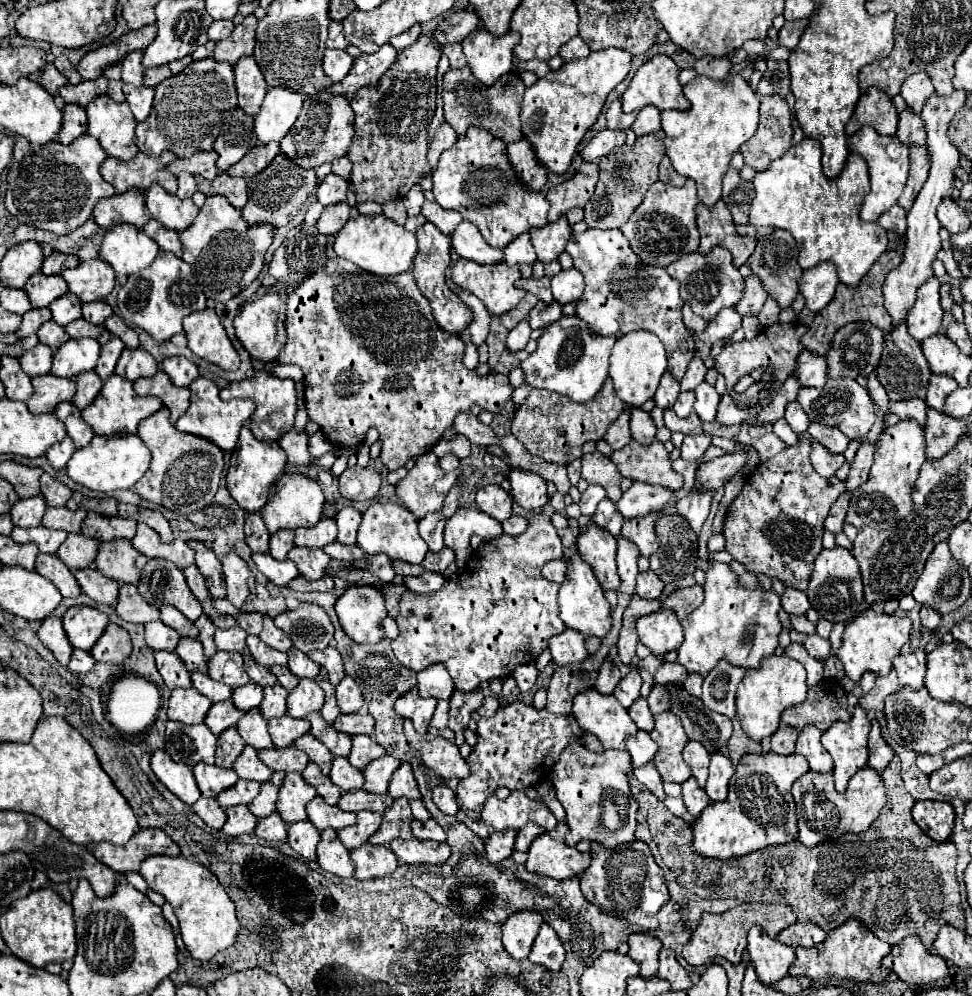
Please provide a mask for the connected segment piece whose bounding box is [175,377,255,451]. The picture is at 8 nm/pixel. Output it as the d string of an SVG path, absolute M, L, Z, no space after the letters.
M197 377L189 385L189 389L191 389L191 405L185 411L185 415L181 415L181 419L175 423L175 427L183 433L193 433L193 435L199 435L199 437L205 437L205 439L213 439L213 443L217 443L223 451L235 449L241 427L249 421L249 417L255 411L253 399L223 401L219 397L219 387L215 385L215 381L211 381L207 377Z

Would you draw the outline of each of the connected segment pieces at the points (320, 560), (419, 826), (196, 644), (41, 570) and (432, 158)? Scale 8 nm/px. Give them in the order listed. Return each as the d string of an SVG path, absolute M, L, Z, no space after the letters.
M293 547L287 555L291 561L295 561L299 573L307 579L321 579L325 575L329 555L325 555L323 549L309 549L309 547Z
M413 819L411 823L413 827L413 837L417 839L431 839L431 841L445 841L445 831L441 829L441 825L435 819L429 819L425 823L419 823L417 819Z
M181 639L175 653L181 657L181 661L185 663L185 667L189 671L199 671L199 673L207 673L207 657L203 655L203 647L199 639Z
M39 553L37 563L35 563L35 571L39 575L43 575L45 579L49 579L61 591L63 597L77 597L81 593L81 587L73 579L73 573L57 555Z
M443 123L439 125L437 133L433 135L431 143L429 143L429 153L427 153L427 159L429 159L429 165L435 169L437 163L439 163L439 155L449 149L453 143L457 141L457 133L453 127L449 127L449 123Z

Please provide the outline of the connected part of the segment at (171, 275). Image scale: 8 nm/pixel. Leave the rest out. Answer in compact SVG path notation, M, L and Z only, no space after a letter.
M161 251L155 263L151 263L145 271L129 275L127 283L119 289L117 305L125 323L145 329L157 341L167 341L171 335L183 331L181 321L185 315L205 309L205 295L195 281L191 265L173 253Z

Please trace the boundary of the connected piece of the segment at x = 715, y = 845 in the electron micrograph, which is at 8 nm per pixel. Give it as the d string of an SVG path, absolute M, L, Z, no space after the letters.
M747 753L735 767L729 783L729 797L717 801L699 815L693 823L693 849L705 857L729 859L747 855L767 845L789 843L797 837L797 813L791 797L791 785L809 771L807 759L793 755Z

